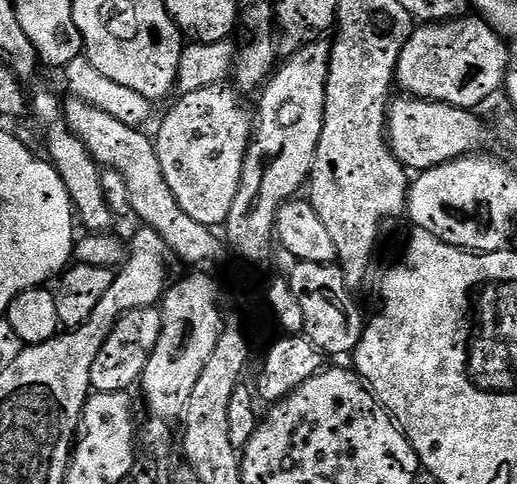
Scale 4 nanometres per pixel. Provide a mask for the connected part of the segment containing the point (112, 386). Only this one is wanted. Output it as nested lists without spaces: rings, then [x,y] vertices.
[[[161,308],[133,309],[125,313],[115,323],[102,353],[96,355],[96,363],[92,363],[91,390],[95,393],[125,393],[133,390],[133,385],[135,388],[142,380],[142,372],[144,367],[148,367],[148,359],[152,359],[152,351],[156,351],[161,331]]]

